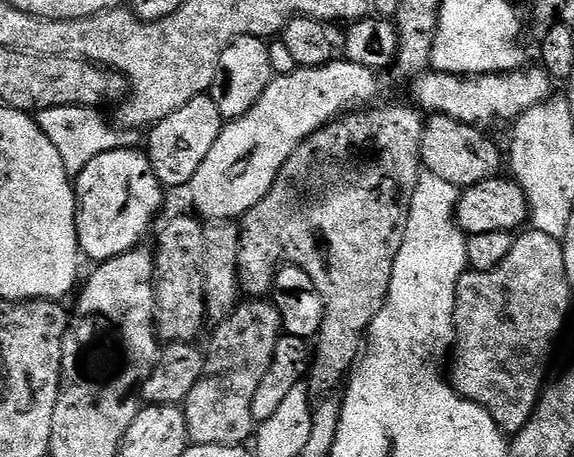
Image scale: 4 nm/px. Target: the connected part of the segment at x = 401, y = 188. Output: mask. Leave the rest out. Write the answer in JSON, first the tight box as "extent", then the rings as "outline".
{"extent":[238,104,424,396],"outline":[[[400,104],[367,112],[360,114],[365,116],[345,114],[318,129],[288,159],[270,194],[266,194],[266,198],[249,210],[238,224],[238,278],[245,297],[267,297],[276,280],[276,271],[285,262],[306,270],[322,294],[324,320],[314,342],[308,375],[309,393],[314,396],[331,393],[339,383],[341,385],[362,355],[362,337],[392,289],[394,262],[406,238],[410,202],[422,179],[420,151],[424,120],[421,113],[415,107],[403,108]]]}

